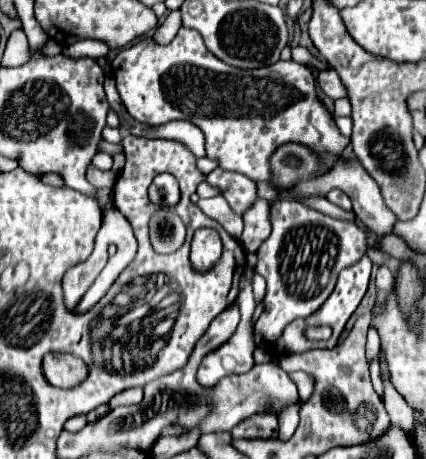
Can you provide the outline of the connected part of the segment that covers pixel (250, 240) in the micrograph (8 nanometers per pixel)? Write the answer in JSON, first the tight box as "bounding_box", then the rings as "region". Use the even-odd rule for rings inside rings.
{"bounding_box":[239,198,271,252],"region":[[[259,198],[259,200],[255,200],[255,204],[251,204],[247,208],[247,214],[243,214],[245,228],[243,228],[239,242],[247,252],[255,252],[271,232],[269,206],[271,206],[269,200]]]}

